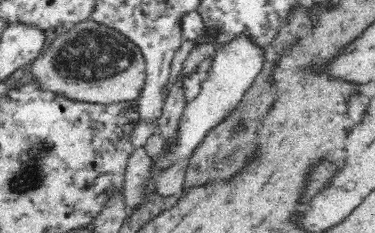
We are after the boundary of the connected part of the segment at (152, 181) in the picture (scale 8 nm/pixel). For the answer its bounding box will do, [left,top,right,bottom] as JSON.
[129,30,265,214]

